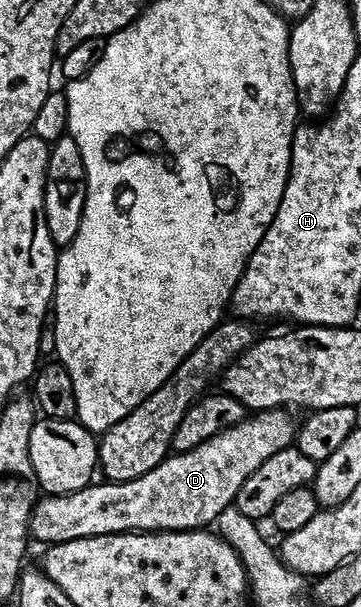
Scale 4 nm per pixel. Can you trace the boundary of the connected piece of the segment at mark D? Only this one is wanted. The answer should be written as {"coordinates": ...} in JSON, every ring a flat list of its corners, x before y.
{"coordinates":[[270,408,267,410,257,411,255,414,249,415,242,422,238,422,234,426,230,426,225,432,219,432,210,437,206,442,202,442,198,446,194,446,194,450,186,450,185,452,172,452,165,456,162,462,158,462,158,466,154,466,154,470,150,470,146,474,142,474,133,480,113,480,111,482,93,482,88,487,71,492,65,496,45,495,43,498,37,499,34,507,32,507,32,517,28,522,28,531,33,541,41,540,41,545,51,546,61,544,67,540,77,540,78,538,86,538,87,536,101,536,102,534,114,534,115,532,191,532,193,530,204,530,209,526,215,525,218,514,222,514,222,510,231,507,236,499,238,487,246,482,246,478,250,476,258,468,266,462,266,458,270,458,270,454,278,454,278,450,289,447,294,440,294,420,288,417,289,413,283,408]]}

